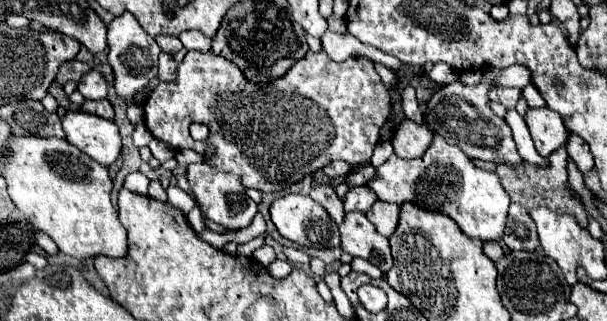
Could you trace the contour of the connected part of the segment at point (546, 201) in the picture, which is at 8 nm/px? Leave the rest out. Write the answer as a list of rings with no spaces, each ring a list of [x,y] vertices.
[[[559,147],[559,149],[549,157],[549,163],[551,163],[549,169],[539,169],[539,167],[529,165],[529,163],[523,163],[523,165],[517,167],[517,169],[511,169],[511,167],[505,167],[505,165],[497,165],[495,173],[499,175],[501,185],[505,187],[505,191],[511,195],[511,201],[521,203],[525,209],[539,207],[539,205],[549,205],[551,209],[555,209],[555,211],[559,211],[559,213],[571,211],[575,217],[581,219],[581,223],[587,225],[587,215],[585,215],[585,211],[581,209],[581,205],[579,205],[579,203],[569,195],[569,191],[567,191],[567,151],[565,151],[565,147]]]

